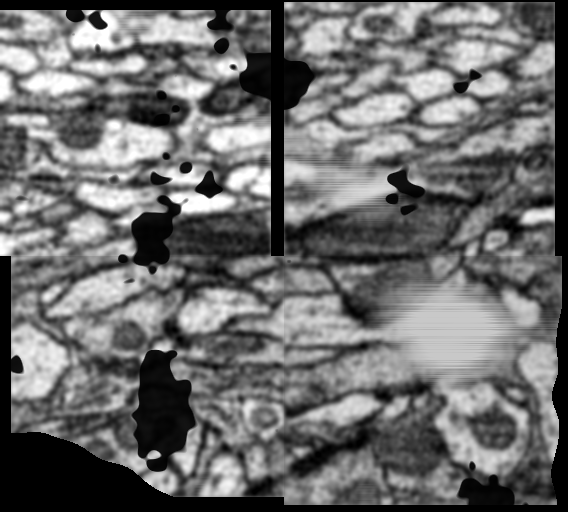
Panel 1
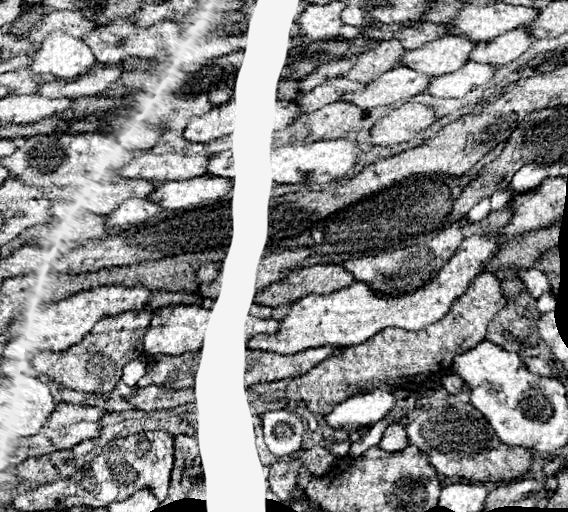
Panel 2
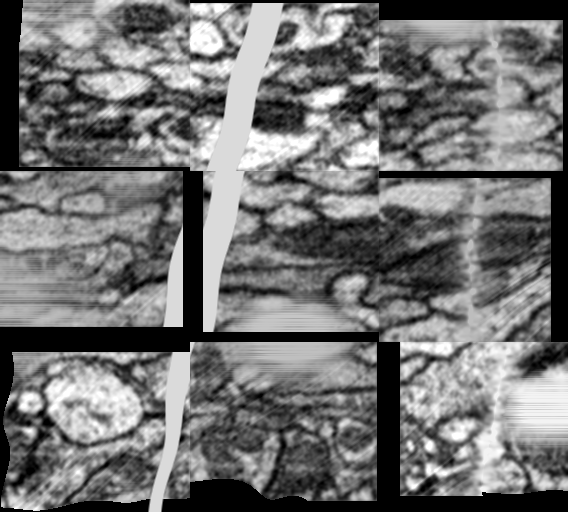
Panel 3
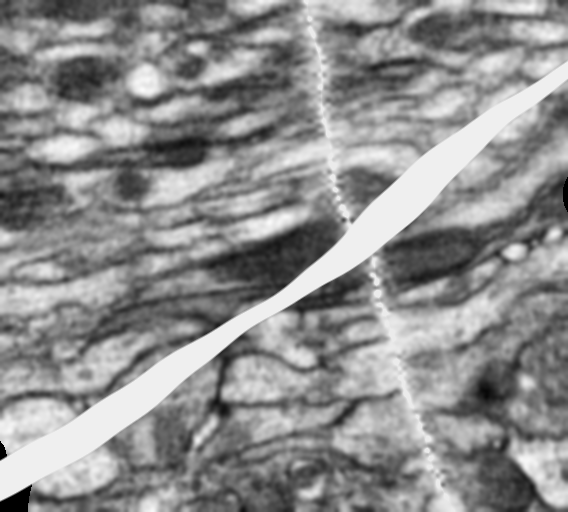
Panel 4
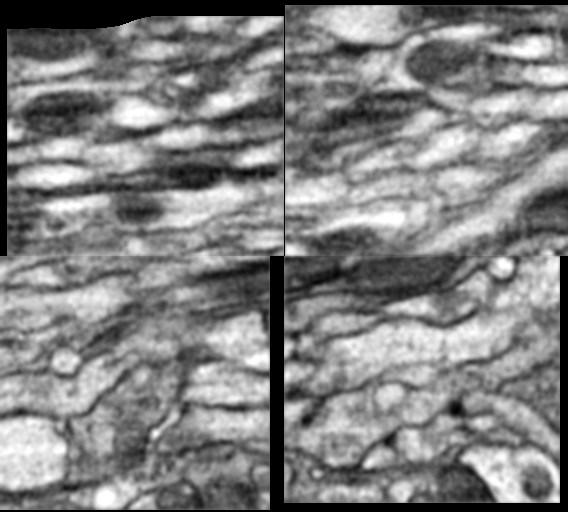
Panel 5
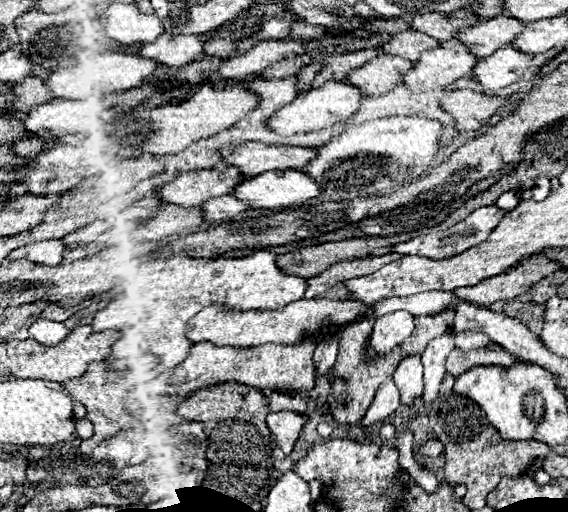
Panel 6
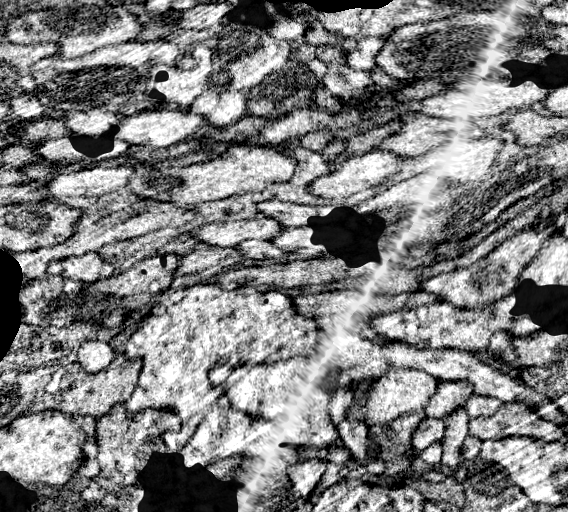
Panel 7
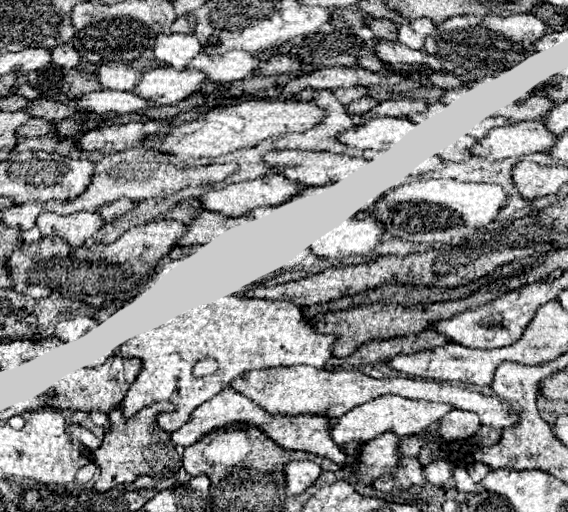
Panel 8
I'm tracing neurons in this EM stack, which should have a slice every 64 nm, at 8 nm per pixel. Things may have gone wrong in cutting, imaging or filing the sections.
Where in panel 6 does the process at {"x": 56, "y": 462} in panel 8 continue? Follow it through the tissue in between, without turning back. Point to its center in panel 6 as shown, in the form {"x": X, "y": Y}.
{"x": 26, "y": 412}

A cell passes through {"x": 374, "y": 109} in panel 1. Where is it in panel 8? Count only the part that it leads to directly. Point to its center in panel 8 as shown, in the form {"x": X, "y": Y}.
{"x": 529, "y": 137}

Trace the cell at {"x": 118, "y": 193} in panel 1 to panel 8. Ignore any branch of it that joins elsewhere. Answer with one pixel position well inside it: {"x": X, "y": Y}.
{"x": 237, "y": 200}

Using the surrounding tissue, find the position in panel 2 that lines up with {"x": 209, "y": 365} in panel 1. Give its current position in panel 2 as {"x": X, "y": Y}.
{"x": 178, "y": 382}

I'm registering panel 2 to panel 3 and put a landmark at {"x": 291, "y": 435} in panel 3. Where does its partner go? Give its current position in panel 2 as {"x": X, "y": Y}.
{"x": 176, "y": 435}

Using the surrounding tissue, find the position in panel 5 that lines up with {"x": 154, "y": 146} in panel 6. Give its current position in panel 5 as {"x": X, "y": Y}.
{"x": 172, "y": 221}

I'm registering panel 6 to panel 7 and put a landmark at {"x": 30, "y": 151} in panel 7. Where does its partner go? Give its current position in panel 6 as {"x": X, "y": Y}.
{"x": 30, "y": 121}

